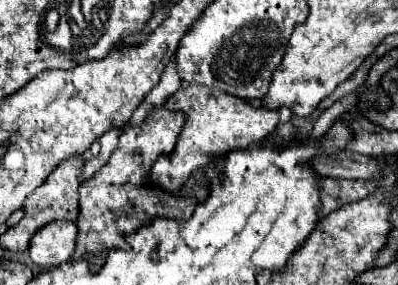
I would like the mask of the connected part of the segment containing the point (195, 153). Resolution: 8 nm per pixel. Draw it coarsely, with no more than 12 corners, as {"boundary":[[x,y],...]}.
{"boundary":[[203,85],[165,103],[187,113],[177,147],[151,169],[179,193],[189,175],[257,145],[277,109]]}

